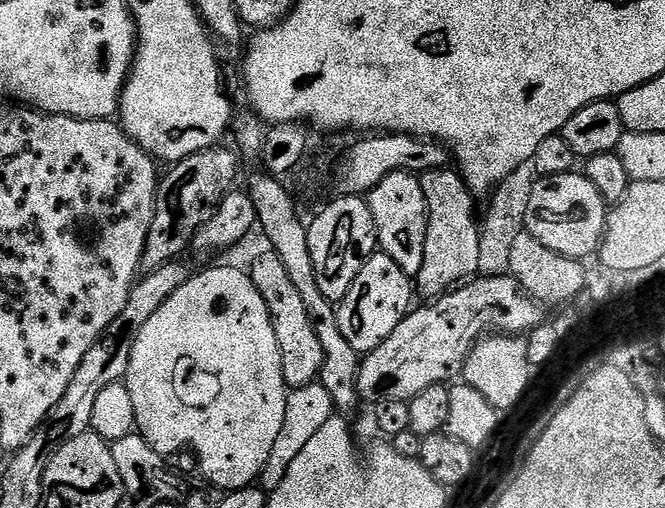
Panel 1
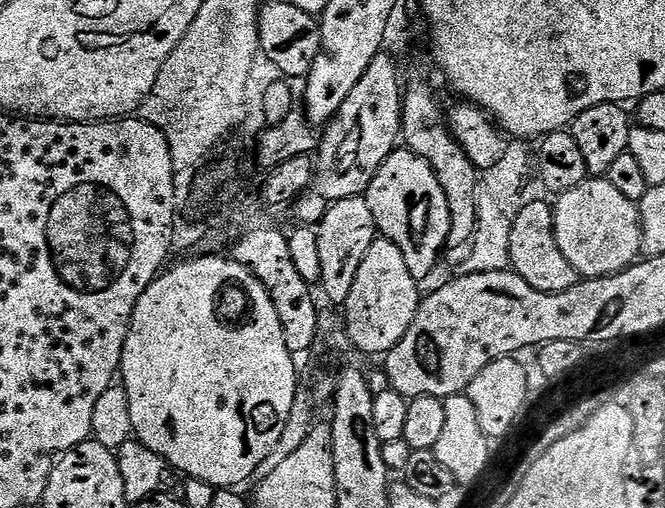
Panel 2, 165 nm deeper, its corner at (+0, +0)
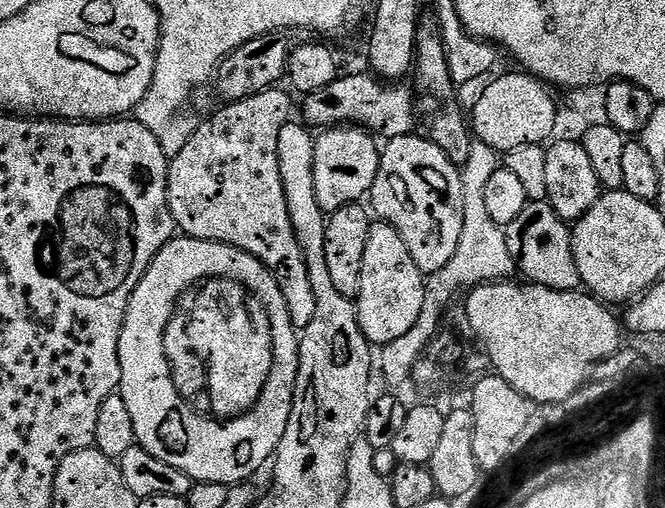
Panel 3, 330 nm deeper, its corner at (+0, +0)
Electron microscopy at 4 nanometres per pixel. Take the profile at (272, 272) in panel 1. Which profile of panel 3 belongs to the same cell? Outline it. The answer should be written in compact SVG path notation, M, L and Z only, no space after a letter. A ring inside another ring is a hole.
M279 87L267 92L248 96L245 100L228 102L221 112L216 112L208 121L197 127L196 133L182 146L177 156L171 157L168 165L168 205L177 229L183 235L199 240L233 244L238 250L254 254L278 278L286 304L290 306L290 318L298 330L310 326L314 318L314 286L306 266L302 246L296 237L287 206L278 158L278 138L284 125L289 123L292 100Z

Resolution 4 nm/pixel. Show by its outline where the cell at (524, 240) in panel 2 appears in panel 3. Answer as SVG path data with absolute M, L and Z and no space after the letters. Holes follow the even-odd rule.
M547 199L529 202L506 231L516 271L525 281L559 292L575 292L581 287L572 249L572 228L554 211Z

